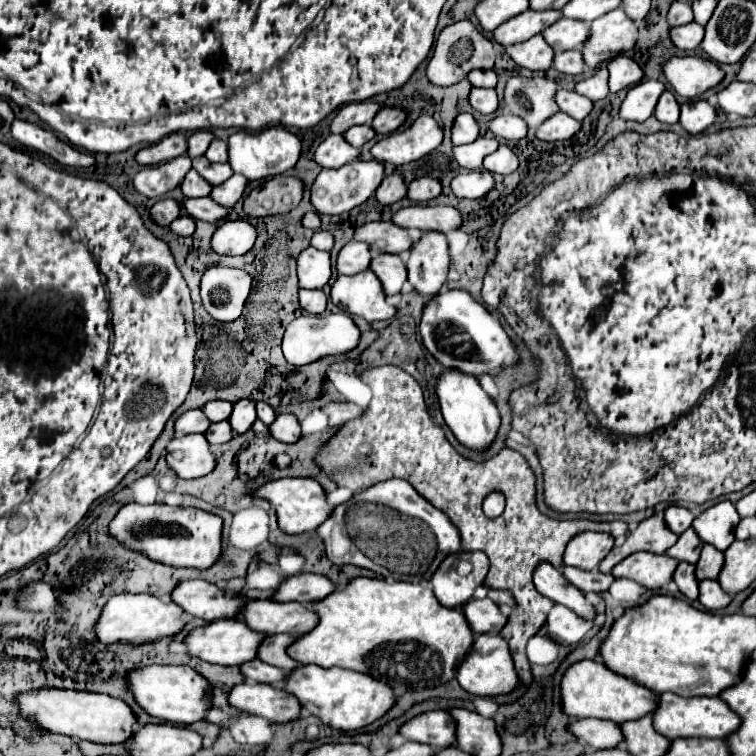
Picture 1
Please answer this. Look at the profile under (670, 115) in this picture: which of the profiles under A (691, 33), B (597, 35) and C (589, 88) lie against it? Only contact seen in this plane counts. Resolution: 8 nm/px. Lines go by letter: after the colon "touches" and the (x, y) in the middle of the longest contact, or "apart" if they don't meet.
A: apart
B: apart
C: apart

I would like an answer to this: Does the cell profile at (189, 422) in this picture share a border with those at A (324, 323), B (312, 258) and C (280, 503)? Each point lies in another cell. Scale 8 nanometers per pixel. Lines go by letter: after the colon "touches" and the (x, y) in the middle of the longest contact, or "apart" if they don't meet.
A: apart
B: apart
C: apart

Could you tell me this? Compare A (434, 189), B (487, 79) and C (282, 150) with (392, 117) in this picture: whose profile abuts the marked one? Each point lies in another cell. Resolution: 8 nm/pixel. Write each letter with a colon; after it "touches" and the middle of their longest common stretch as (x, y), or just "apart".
A: apart
B: apart
C: apart

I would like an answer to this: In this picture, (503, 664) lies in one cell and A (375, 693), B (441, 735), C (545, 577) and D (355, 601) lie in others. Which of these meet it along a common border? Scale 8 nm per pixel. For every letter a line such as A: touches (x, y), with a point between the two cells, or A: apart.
A: apart
B: apart
C: apart
D: touches (464, 656)

